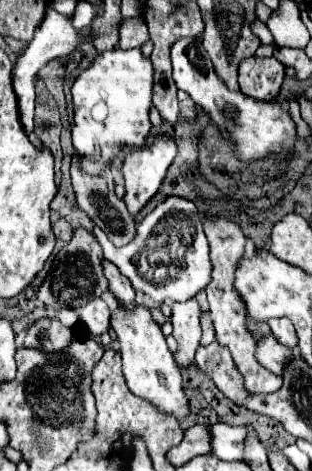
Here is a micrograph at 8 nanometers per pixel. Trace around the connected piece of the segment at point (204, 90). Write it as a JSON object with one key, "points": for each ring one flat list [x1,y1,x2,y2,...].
{"points":[[200,38,176,40,170,52,170,60,174,66,176,86,188,92,190,98,210,114,210,118,220,126,222,136,236,146,242,160,256,160,268,156,270,152,284,152,292,148,296,138,296,126,290,118,290,112,274,102,258,102,240,92,230,92,224,82,214,74,210,56,206,54]]}

